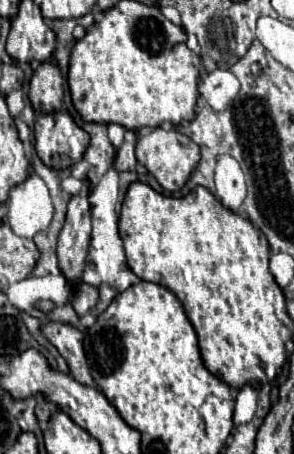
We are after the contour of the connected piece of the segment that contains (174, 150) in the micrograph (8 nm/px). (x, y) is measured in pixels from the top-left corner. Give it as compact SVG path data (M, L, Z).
M154 128L148 136L138 138L136 142L136 158L142 166L148 168L148 172L158 180L158 184L168 190L168 192L176 192L180 190L186 180L190 178L190 174L194 172L194 168L200 162L200 148L184 134L176 132L176 130L168 130L168 128Z

